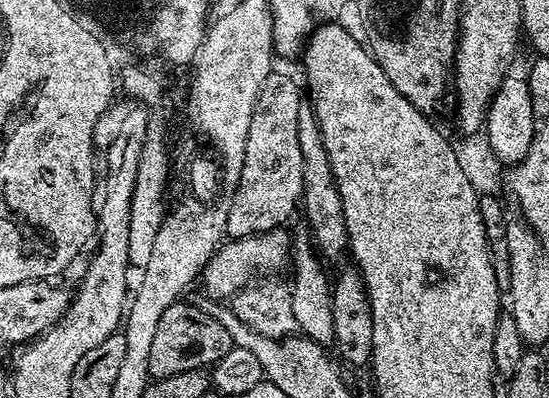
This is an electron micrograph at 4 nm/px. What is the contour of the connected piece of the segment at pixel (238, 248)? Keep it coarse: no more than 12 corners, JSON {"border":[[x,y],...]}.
{"border":[[285,226],[223,242],[202,270],[211,299],[226,301],[292,259]]}

